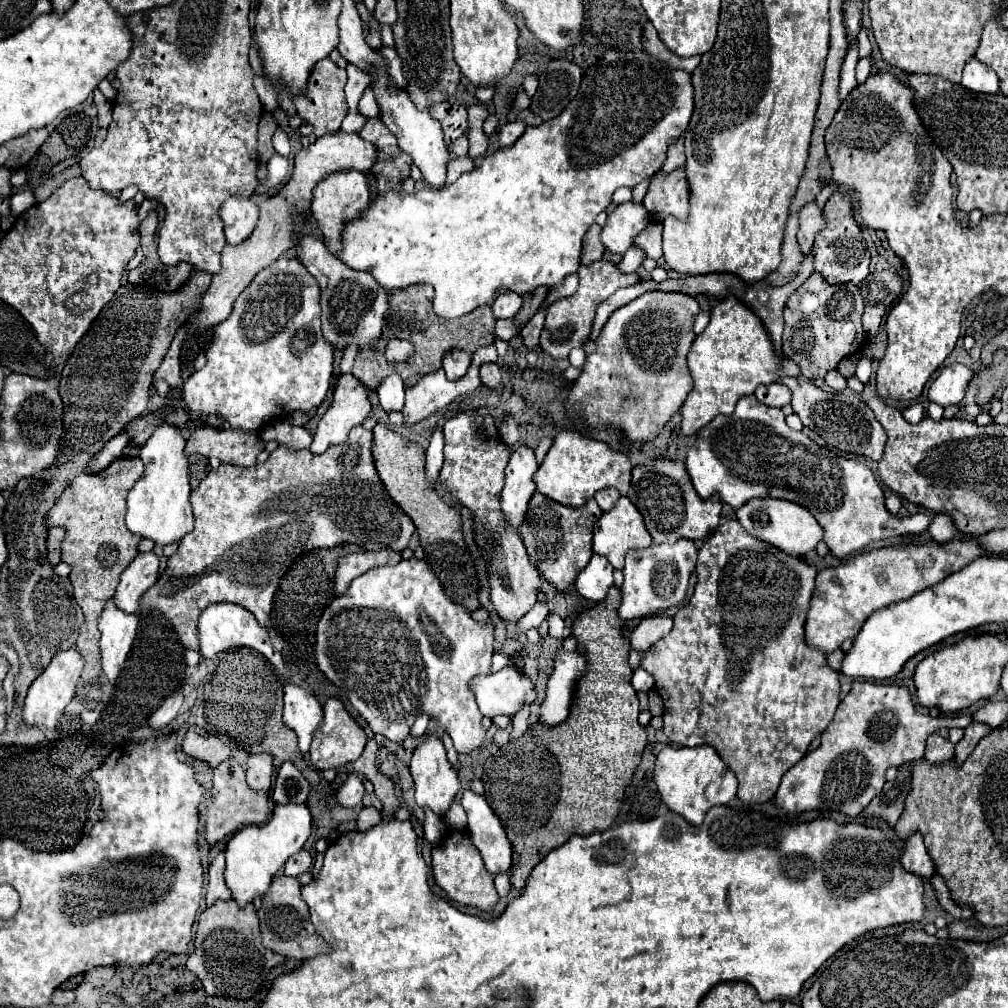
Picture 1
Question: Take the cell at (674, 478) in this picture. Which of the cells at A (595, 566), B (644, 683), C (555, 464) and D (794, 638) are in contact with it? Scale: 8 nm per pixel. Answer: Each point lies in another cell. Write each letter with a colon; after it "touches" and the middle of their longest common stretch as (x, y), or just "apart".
A: apart
B: apart
C: touches (630, 481)
D: touches (714, 531)

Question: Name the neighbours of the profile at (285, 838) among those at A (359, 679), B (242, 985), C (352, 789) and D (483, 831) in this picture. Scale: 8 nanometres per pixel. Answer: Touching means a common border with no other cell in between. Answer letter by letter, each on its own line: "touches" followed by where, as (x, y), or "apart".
A: apart
B: touches (239, 905)
C: apart
D: apart

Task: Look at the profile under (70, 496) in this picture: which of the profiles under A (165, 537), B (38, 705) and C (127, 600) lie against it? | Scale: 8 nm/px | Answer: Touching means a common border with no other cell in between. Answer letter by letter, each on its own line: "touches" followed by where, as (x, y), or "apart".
A: touches (126, 500)
B: touches (83, 661)
C: touches (120, 575)

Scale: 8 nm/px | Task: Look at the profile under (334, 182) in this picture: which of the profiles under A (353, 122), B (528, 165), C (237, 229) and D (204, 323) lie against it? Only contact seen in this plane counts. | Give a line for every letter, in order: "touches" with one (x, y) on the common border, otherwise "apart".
A: apart
B: touches (347, 224)
C: apart
D: touches (326, 177)

